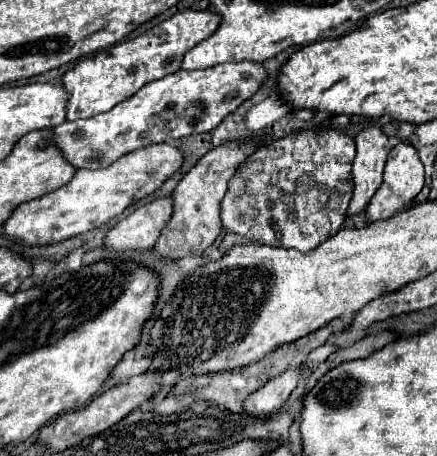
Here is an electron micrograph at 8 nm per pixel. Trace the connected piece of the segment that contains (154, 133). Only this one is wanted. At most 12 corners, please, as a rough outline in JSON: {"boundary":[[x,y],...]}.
{"boundary":[[253,61],[181,69],[53,141],[77,169],[215,129],[251,99]]}

